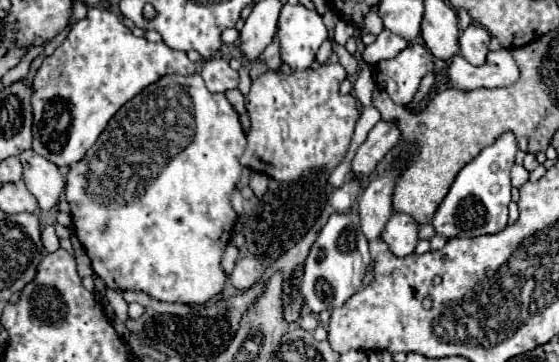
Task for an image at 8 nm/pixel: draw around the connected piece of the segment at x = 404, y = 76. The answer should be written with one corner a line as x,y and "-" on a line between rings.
421,43
407,45
397,57
381,61
375,67
375,81
379,89
385,89
391,99
399,105
407,105
417,89
421,79
433,71
433,55

